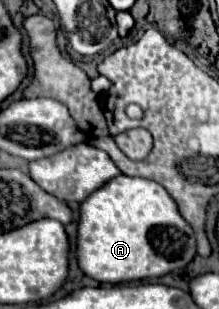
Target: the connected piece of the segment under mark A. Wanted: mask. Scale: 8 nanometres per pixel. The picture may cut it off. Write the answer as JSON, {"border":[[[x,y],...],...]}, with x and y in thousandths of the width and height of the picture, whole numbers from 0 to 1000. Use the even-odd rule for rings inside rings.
{"border":[[[530,570],[365,660],[347,848],[365,874],[493,919],[721,900],[840,867],[895,822],[877,738],[813,699],[767,621],[667,576]]]}

